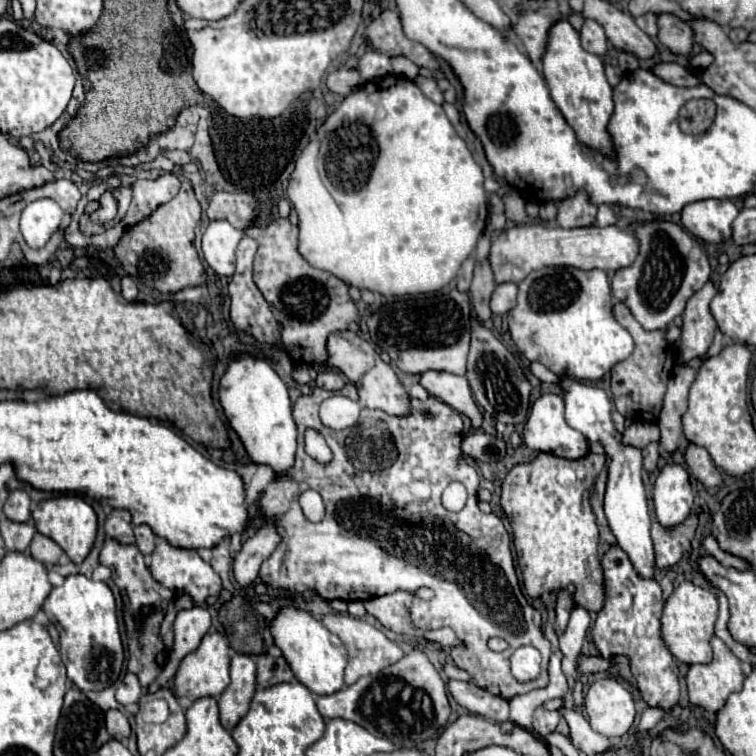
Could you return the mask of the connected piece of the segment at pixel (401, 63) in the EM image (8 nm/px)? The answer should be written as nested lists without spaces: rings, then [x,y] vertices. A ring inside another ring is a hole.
[[[394,57],[392,59],[392,67],[396,75],[402,75],[406,79],[414,79],[416,77],[416,65],[412,61],[408,61],[406,57]]]

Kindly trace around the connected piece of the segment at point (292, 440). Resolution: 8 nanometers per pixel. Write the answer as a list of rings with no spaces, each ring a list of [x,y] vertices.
[[[240,355],[230,361],[228,371],[220,379],[220,403],[232,429],[242,439],[252,463],[268,465],[276,477],[282,477],[296,457],[296,423],[292,419],[292,403],[284,381],[264,359]]]

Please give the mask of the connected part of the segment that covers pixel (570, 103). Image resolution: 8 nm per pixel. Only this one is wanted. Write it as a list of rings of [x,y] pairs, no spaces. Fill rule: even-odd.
[[[560,19],[548,29],[546,53],[542,57],[542,73],[548,83],[552,101],[562,111],[568,125],[574,127],[578,139],[584,145],[614,157],[614,147],[612,147],[610,135],[606,131],[608,119],[614,109],[612,87],[606,81],[604,65],[600,61],[600,57],[582,49],[580,33],[572,27],[572,23],[568,19]]]

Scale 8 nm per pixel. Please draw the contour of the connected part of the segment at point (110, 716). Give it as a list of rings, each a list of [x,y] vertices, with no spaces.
[[[108,711],[106,713],[106,729],[112,735],[112,739],[124,741],[130,737],[130,723],[124,713],[120,711]]]

